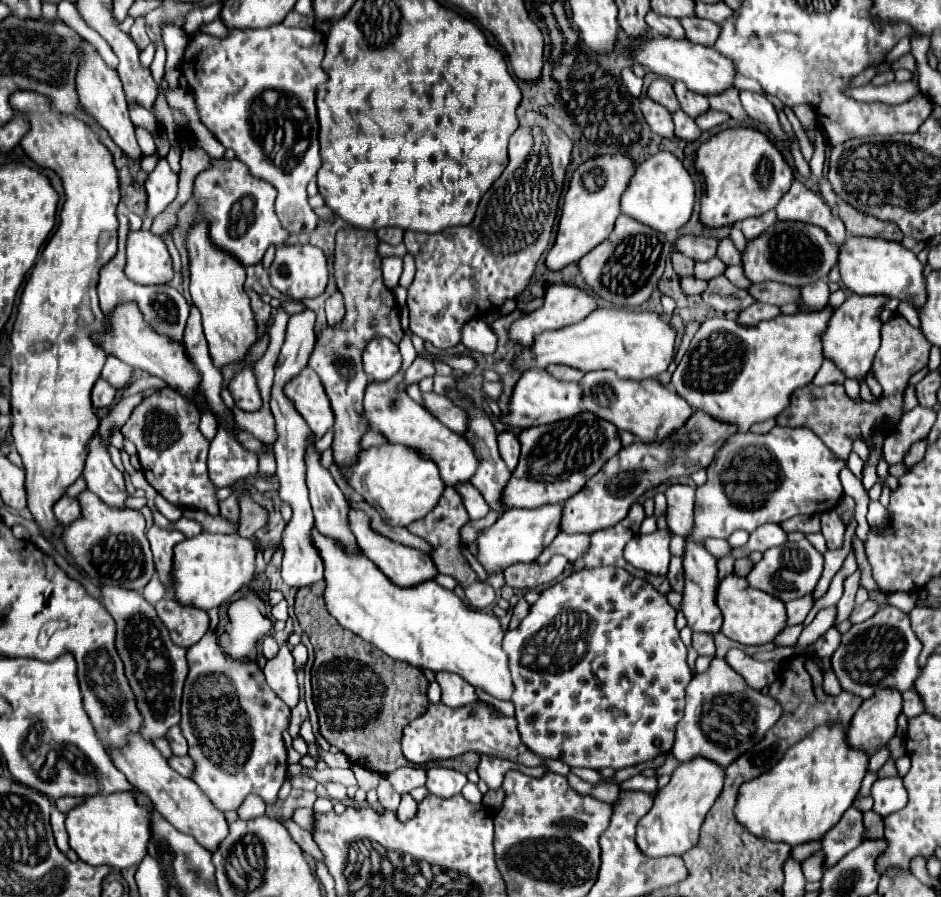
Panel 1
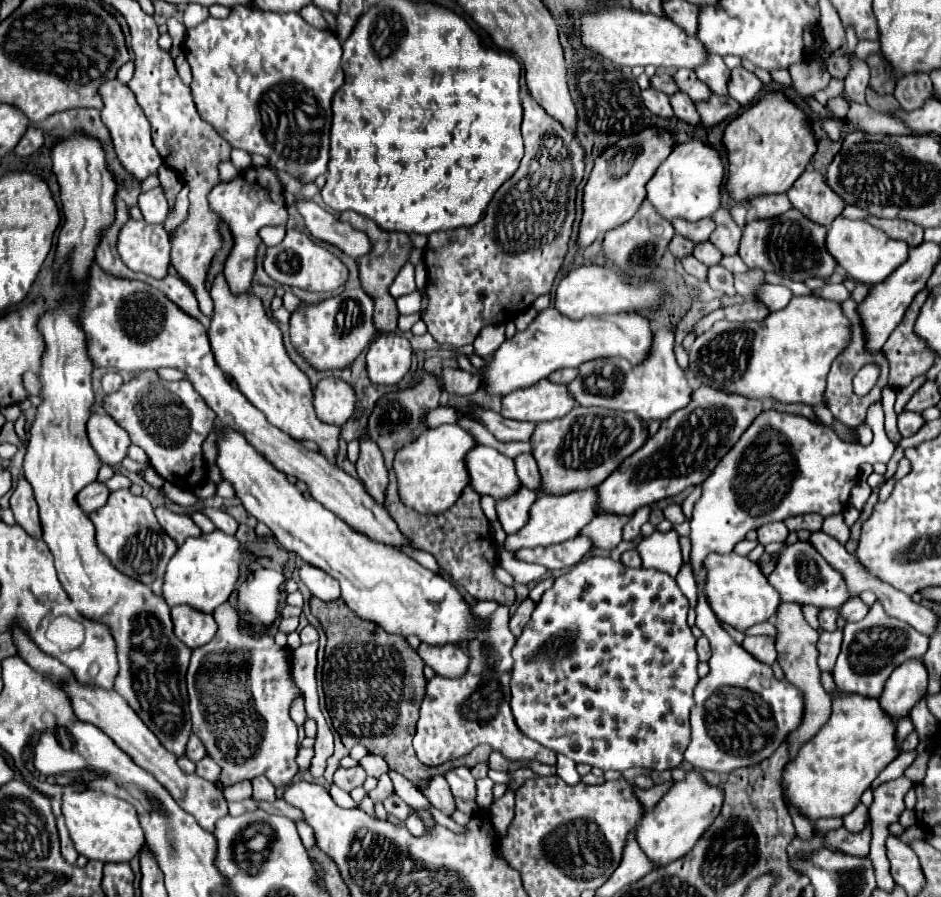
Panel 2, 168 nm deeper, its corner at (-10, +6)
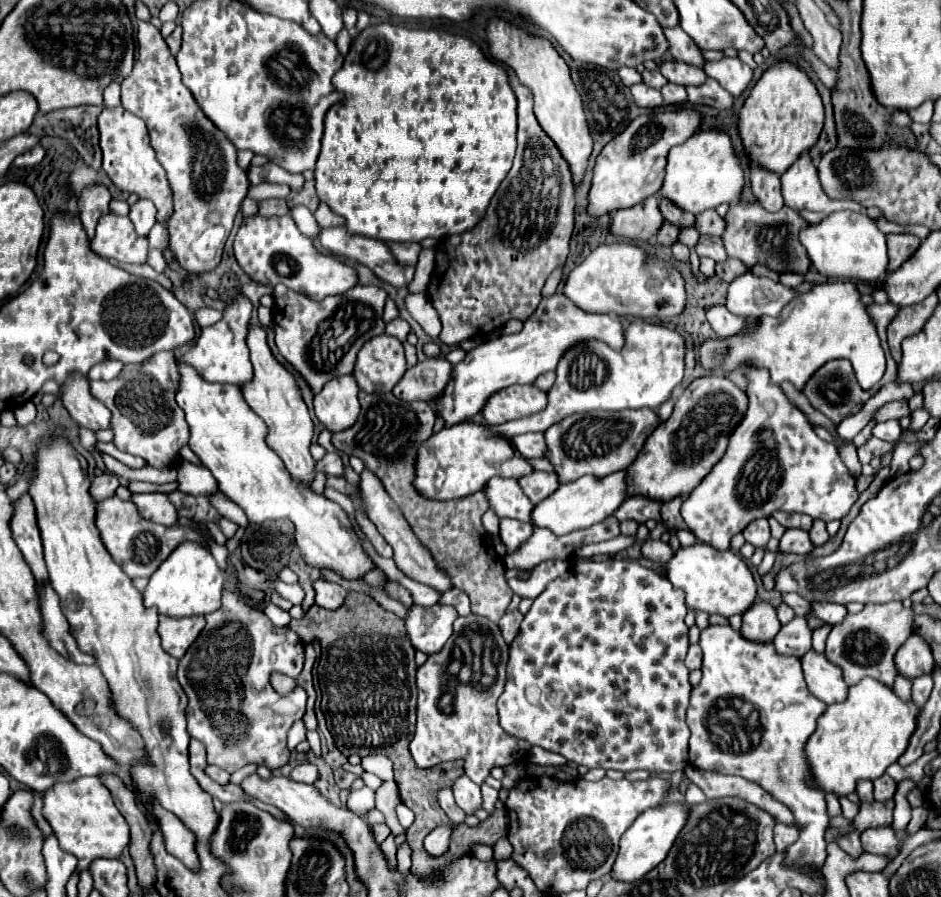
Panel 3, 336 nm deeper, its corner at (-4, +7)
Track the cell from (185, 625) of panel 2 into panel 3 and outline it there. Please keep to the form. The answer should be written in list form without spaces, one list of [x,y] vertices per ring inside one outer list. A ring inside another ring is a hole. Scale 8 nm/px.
[[[159,617],[161,645],[169,655],[181,659],[203,627],[205,617]]]

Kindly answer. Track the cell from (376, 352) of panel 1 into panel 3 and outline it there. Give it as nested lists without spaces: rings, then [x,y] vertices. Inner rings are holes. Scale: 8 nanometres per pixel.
[[[379,335],[369,339],[357,353],[355,379],[367,393],[391,391],[407,369],[403,343],[397,337]]]

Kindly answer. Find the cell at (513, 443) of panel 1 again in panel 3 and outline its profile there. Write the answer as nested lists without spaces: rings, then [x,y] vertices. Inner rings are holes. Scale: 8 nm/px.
[[[535,471],[535,473],[521,477],[519,485],[525,491],[525,495],[531,499],[531,503],[537,505],[539,501],[549,497],[559,487],[559,481],[557,481],[557,475],[553,475],[553,473]]]

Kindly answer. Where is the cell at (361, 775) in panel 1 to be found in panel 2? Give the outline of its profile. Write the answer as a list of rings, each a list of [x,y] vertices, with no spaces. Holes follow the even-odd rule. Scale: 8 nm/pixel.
[[[383,774],[383,776],[379,778],[377,788],[369,792],[369,798],[371,798],[373,802],[383,802],[383,800],[385,800],[385,798],[389,798],[391,794],[393,794],[393,784],[391,784],[391,778],[389,778],[387,774]]]

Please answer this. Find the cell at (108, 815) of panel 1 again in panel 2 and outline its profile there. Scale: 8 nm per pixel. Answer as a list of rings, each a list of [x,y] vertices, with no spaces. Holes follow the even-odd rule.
[[[95,790],[65,792],[61,796],[61,810],[75,850],[87,860],[129,862],[133,856],[139,854],[141,846],[145,844],[143,828],[139,824],[135,808],[121,798]]]

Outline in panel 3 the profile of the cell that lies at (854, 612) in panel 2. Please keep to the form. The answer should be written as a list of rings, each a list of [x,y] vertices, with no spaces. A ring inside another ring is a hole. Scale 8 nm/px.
[[[811,603],[813,605],[813,617],[829,623],[829,625],[837,625],[847,617],[847,607],[845,605],[837,605],[837,603]]]

